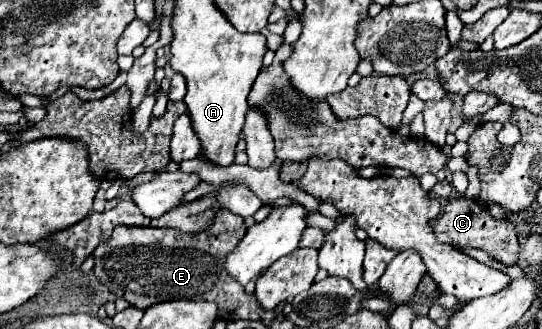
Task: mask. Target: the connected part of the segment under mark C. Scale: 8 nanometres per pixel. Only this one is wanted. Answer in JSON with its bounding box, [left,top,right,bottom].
[433,197,519,265]

